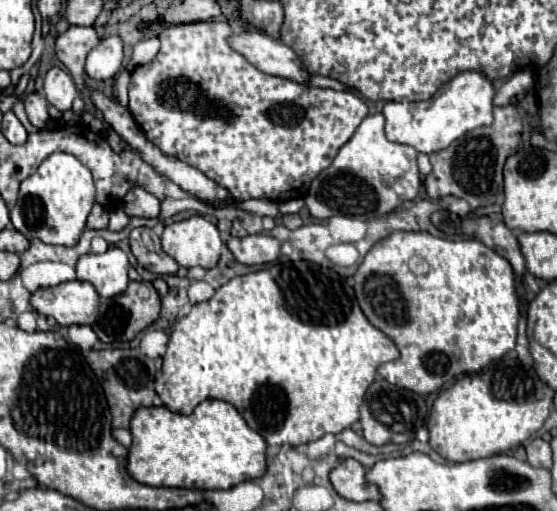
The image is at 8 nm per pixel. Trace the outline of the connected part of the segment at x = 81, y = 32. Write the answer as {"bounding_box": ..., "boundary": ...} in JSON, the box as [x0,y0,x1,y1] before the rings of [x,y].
{"bounding_box":[57,26,99,80],"boundary":[[[69,26],[65,34],[57,38],[57,58],[65,64],[65,68],[71,72],[73,80],[83,80],[83,66],[89,50],[93,50],[99,44],[99,36],[95,28],[85,26]]]}

